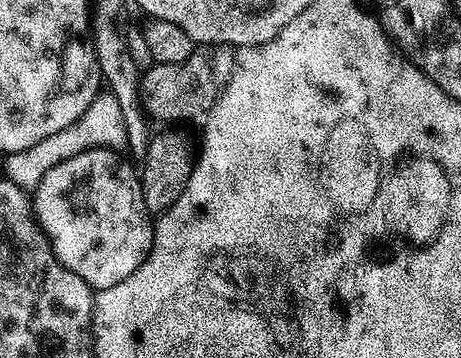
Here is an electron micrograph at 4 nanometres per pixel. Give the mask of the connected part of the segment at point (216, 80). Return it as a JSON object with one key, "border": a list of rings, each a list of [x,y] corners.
{"border":[[[199,45],[180,64],[157,63],[144,74],[144,110],[151,119],[166,124],[205,119],[234,75],[236,54],[229,46]]]}

